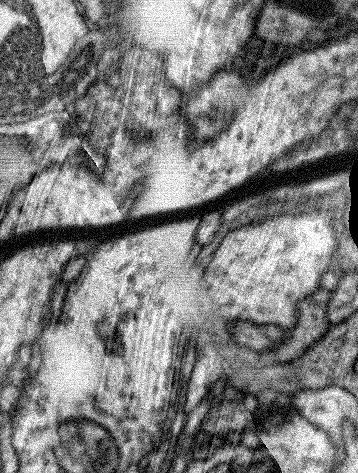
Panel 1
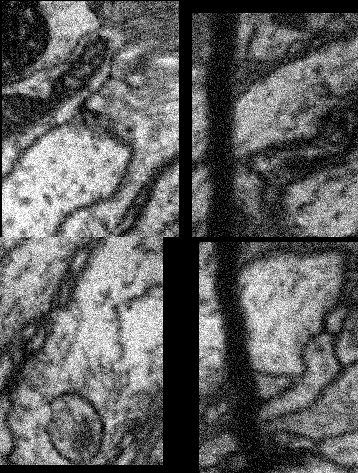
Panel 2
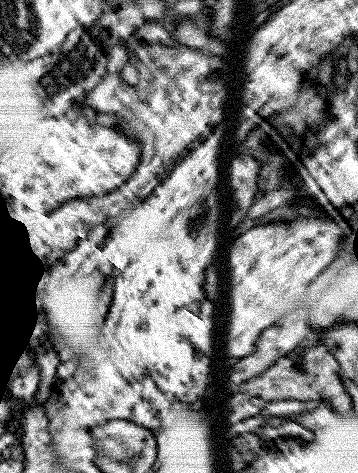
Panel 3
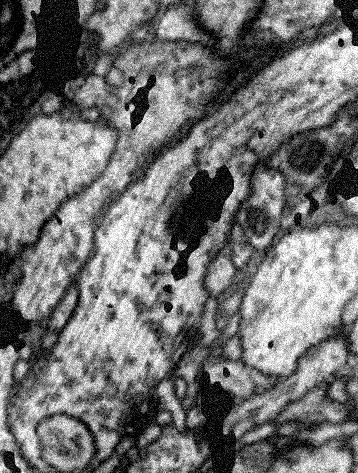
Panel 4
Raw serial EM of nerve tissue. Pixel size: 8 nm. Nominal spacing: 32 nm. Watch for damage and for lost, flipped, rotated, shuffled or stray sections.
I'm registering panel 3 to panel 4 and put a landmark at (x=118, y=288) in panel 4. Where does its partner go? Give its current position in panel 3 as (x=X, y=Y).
(x=148, y=298)

